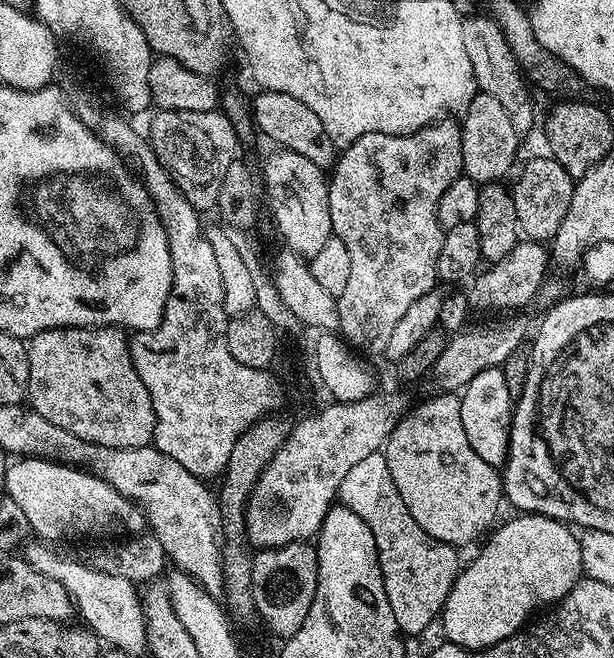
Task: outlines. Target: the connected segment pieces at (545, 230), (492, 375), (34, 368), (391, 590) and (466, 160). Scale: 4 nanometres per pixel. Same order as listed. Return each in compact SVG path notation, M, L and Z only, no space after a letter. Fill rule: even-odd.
M543 155L525 162L524 169L515 173L516 181L510 184L510 191L521 233L529 240L551 242L562 226L562 218L566 218L566 210L570 210L570 198L576 186L572 176L566 174L551 155Z
M503 367L482 370L463 387L460 396L462 430L466 430L466 438L474 454L478 454L482 462L493 466L503 465L508 459L508 447L510 446L514 388L508 385L504 372Z
M47 328L31 337L26 347L30 366L26 400L46 422L54 422L54 426L62 426L62 430L70 430L70 434L78 434L86 442L107 448L146 448L152 444L154 402L150 402L150 390L146 390L132 364L130 340L121 329Z
M383 451L371 452L358 466L350 469L350 474L342 478L338 493L339 503L345 504L366 526L370 526L370 534L374 534L374 542L378 546L378 562L382 570L382 582L386 586L386 598L390 602L390 610L394 610L394 622L398 622L401 633L411 638L424 632L439 617L446 598L452 589L452 583L459 576L462 559L455 547L443 544L440 540L430 538L418 522L414 522L410 510L406 510L406 502L402 502L402 494L398 494L398 486L394 486L394 478L390 478L390 466L386 462Z
M477 91L472 101L463 109L464 120L460 124L462 134L463 175L469 176L476 185L495 184L503 181L508 171L513 171L512 163L516 160L516 147L521 137L510 123L506 110L490 94Z

